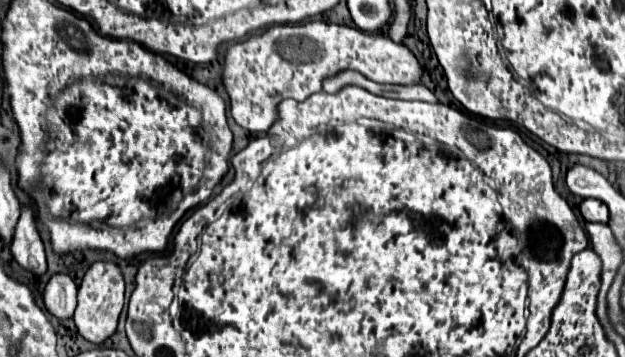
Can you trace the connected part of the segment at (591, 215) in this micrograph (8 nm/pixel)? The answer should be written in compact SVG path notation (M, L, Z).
M584 200L580 204L580 212L586 222L608 222L608 206L598 200Z

